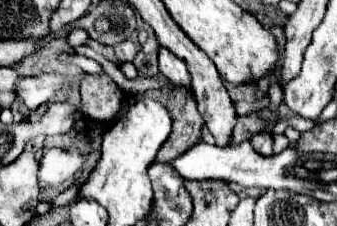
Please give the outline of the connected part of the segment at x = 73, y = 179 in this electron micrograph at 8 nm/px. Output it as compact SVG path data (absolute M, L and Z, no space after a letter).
M80 112L80 118L74 124L76 128L72 132L66 132L62 136L46 138L44 140L44 154L40 160L40 172L38 172L38 182L40 182L40 202L50 202L54 200L60 192L64 192L70 186L78 186L86 180L86 176L96 168L98 156L100 156L100 142L104 128L110 128L112 122L100 122L94 120L86 114Z

